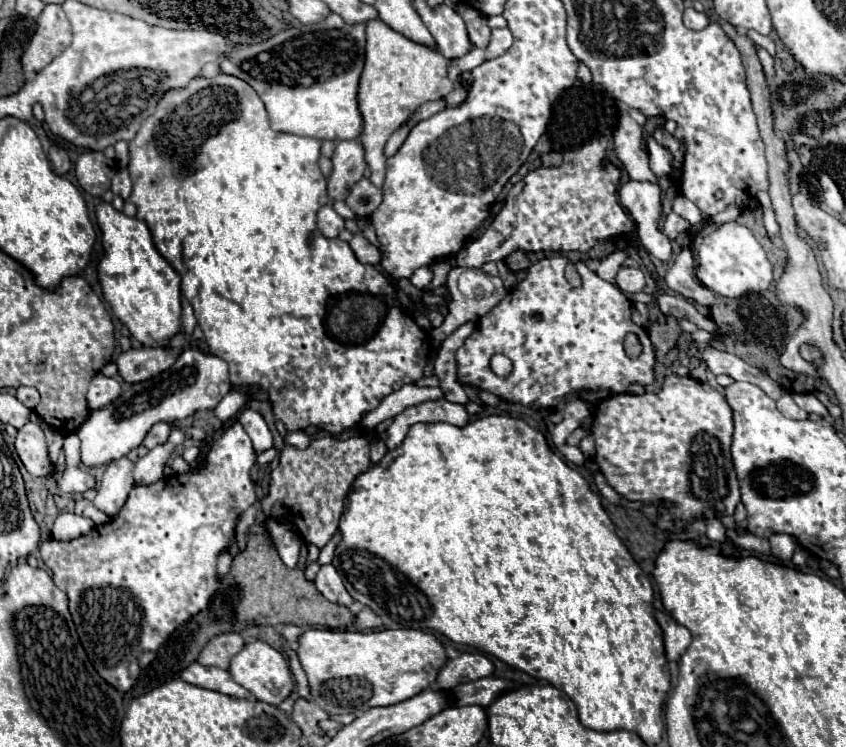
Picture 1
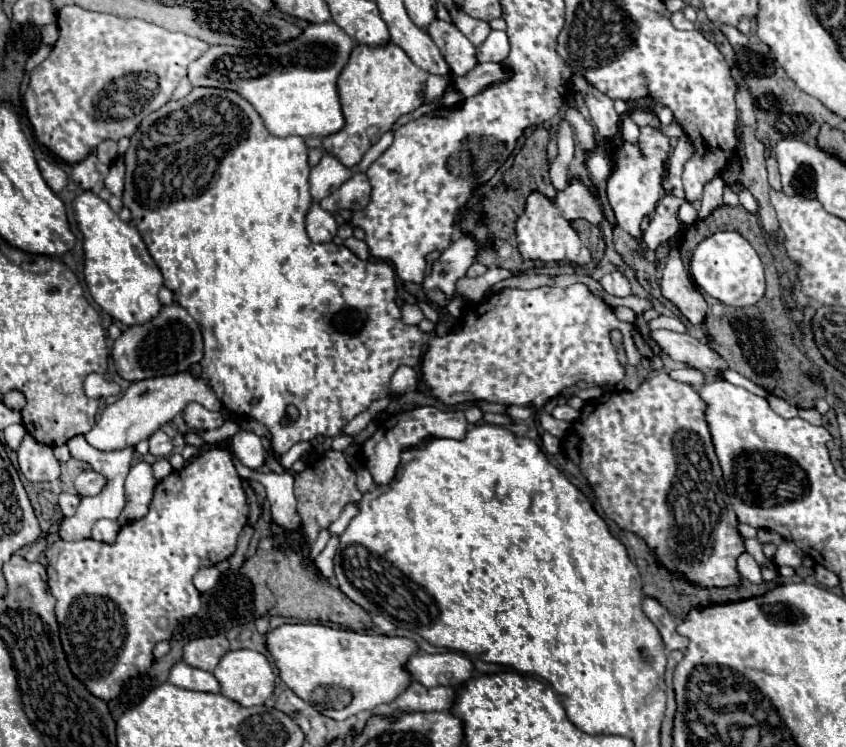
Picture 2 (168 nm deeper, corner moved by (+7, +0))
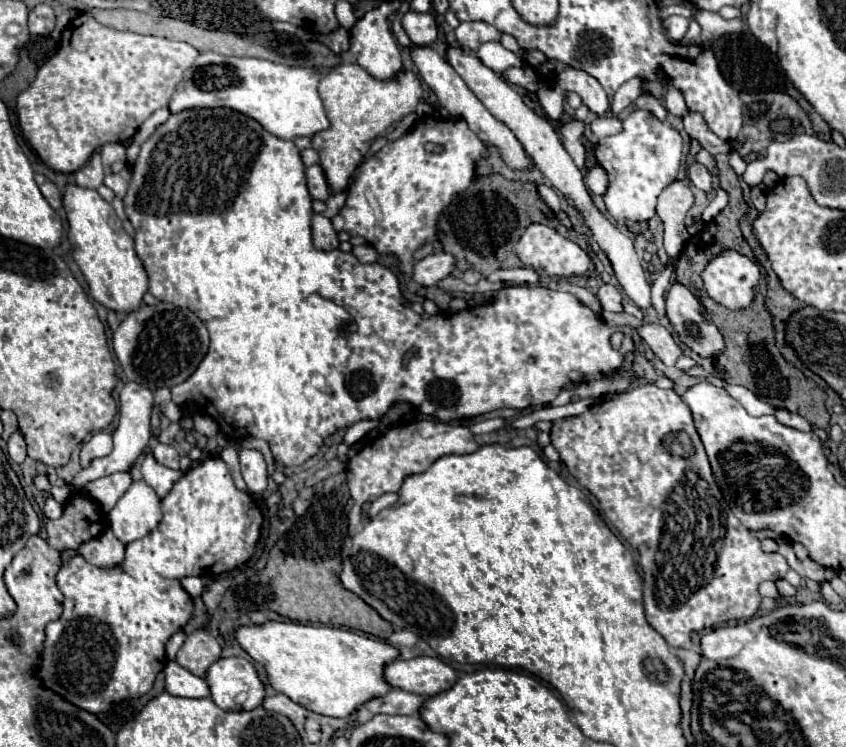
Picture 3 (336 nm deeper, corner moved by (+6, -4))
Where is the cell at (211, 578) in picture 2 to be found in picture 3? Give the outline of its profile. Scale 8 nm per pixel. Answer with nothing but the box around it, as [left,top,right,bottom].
[181,577,213,597]

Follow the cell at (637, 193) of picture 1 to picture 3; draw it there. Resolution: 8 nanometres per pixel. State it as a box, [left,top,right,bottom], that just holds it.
[595,111,683,225]

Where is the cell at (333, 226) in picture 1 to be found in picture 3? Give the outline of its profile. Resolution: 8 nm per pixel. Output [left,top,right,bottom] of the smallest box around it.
[311,213,339,251]

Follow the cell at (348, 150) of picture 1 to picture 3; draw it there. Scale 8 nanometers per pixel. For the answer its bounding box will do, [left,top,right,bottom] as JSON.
[307,165,331,201]

